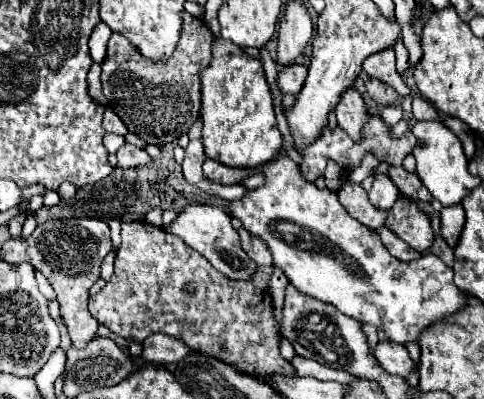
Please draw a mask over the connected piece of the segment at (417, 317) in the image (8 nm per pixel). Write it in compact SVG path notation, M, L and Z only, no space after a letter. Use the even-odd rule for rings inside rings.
M282 156L282 160L276 160L264 174L266 174L266 184L264 184L262 188L250 190L244 198L234 200L234 202L230 204L230 216L240 218L242 224L244 224L244 228L246 228L250 234L260 236L262 240L266 240L266 244L268 244L268 248L270 248L270 252L272 252L272 256L274 256L274 264L284 270L284 274L288 276L288 280L290 280L302 294L312 296L312 298L322 300L322 302L330 302L330 304L334 304L340 312L344 312L346 316L352 316L352 318L356 318L356 320L364 322L364 324L372 324L374 328L382 330L382 334L384 334L390 342L396 342L396 344L418 342L420 336L422 336L422 332L428 330L432 324L436 324L438 320L444 320L444 318L448 318L448 316L454 316L456 312L460 312L460 310L466 308L466 304L468 304L468 292L464 292L464 290L460 290L458 286L454 286L452 270L450 270L436 254L426 252L420 260L414 260L414 262L402 262L402 260L394 258L394 256L384 248L384 244L382 244L382 240L380 240L380 236L378 236L376 230L366 228L364 224L360 224L356 218L352 218L352 216L346 212L346 208L344 208L344 206L340 204L340 200L338 200L338 192L330 192L328 188L322 188L322 190L316 188L314 182L310 182L310 180L304 178L304 174L302 174L302 170L298 168L298 164L292 162L292 160L286 158L286 156Z

